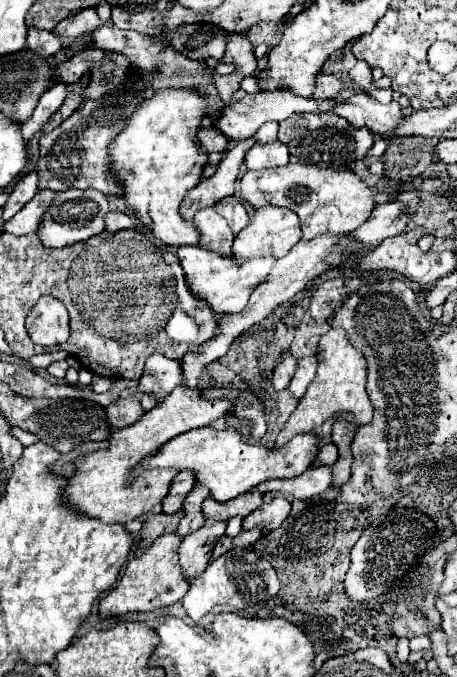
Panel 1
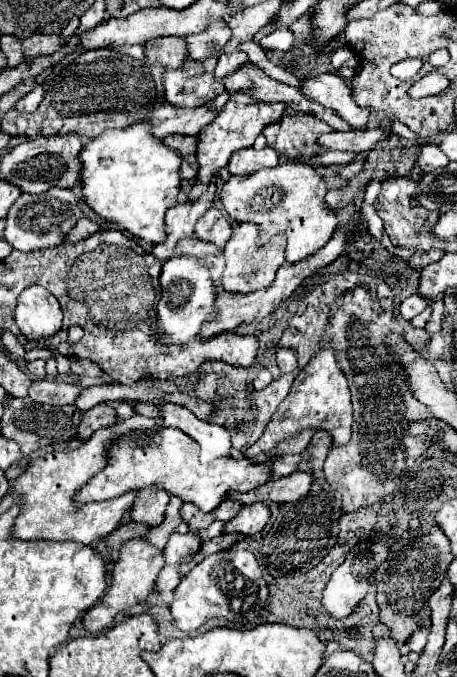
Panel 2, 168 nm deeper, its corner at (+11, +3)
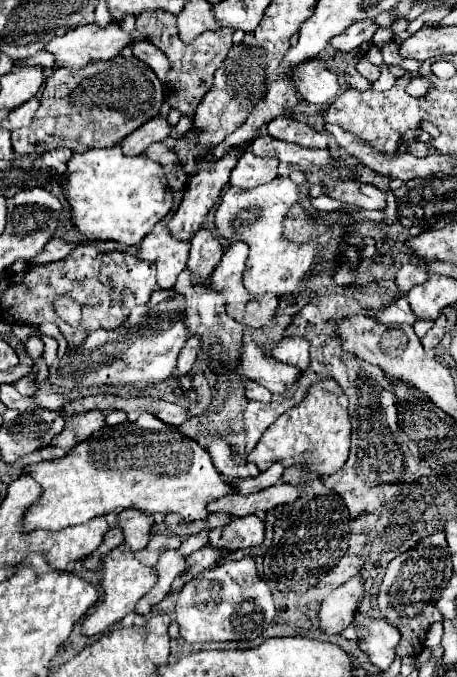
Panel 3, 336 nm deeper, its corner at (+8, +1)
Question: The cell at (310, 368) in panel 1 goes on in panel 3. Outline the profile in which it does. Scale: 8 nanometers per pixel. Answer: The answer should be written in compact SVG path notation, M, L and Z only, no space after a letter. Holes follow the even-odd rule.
M293 336L293 338L283 338L271 352L273 358L277 358L279 362L291 364L299 370L305 370L309 366L309 342Z

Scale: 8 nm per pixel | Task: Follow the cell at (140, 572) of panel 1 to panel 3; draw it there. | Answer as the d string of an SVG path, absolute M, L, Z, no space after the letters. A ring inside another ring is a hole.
M117 546L115 550L111 550L107 554L105 562L105 570L103 570L103 578L101 584L105 588L105 600L99 602L97 606L93 606L89 610L89 614L83 618L81 626L83 626L83 634L85 636L99 636L103 634L111 624L115 624L117 620L121 620L123 616L127 616L129 612L135 610L135 604L139 602L139 598L143 594L147 594L157 578L155 578L155 568L151 566L143 566L137 558L133 550L127 550L127 546Z

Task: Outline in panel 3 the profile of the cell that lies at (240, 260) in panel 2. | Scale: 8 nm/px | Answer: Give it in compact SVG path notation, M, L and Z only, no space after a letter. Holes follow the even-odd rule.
M245 242L231 244L231 248L227 248L221 262L217 264L217 268L211 274L211 288L221 290L225 294L225 306L227 306L227 314L231 318L235 318L237 322L241 322L249 328L261 328L271 322L271 318L279 306L279 298L275 298L275 294L263 294L263 298L251 298L251 294L247 294L247 288L243 286L243 270L245 270L247 256L249 256L249 246Z

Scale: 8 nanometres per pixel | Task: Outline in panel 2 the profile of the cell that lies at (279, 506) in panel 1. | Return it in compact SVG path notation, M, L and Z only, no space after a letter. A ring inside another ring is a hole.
M252 504L248 508L242 508L238 512L236 518L228 520L224 524L224 534L232 534L232 532L238 532L238 534L244 534L244 536L252 536L256 532L260 532L270 520L270 508L268 504Z

